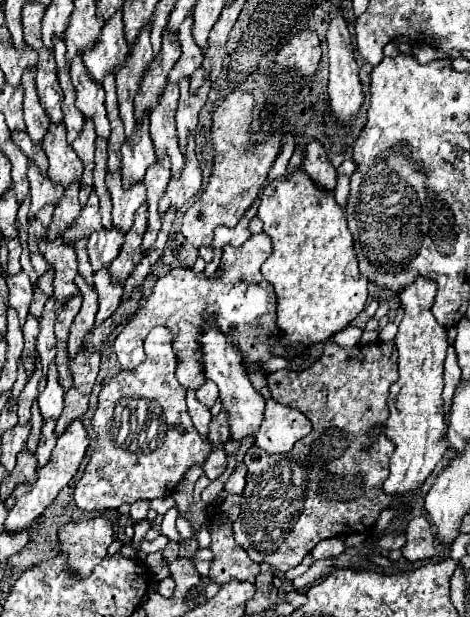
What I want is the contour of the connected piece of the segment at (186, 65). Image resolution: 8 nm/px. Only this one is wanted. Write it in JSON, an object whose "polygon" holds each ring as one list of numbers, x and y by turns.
{"polygon":[[188,16,186,22,182,22,178,28,178,40,182,46,182,56,168,74,168,80,174,84,178,84,182,78,192,78,192,74,202,66,204,54,192,38,192,16]]}

